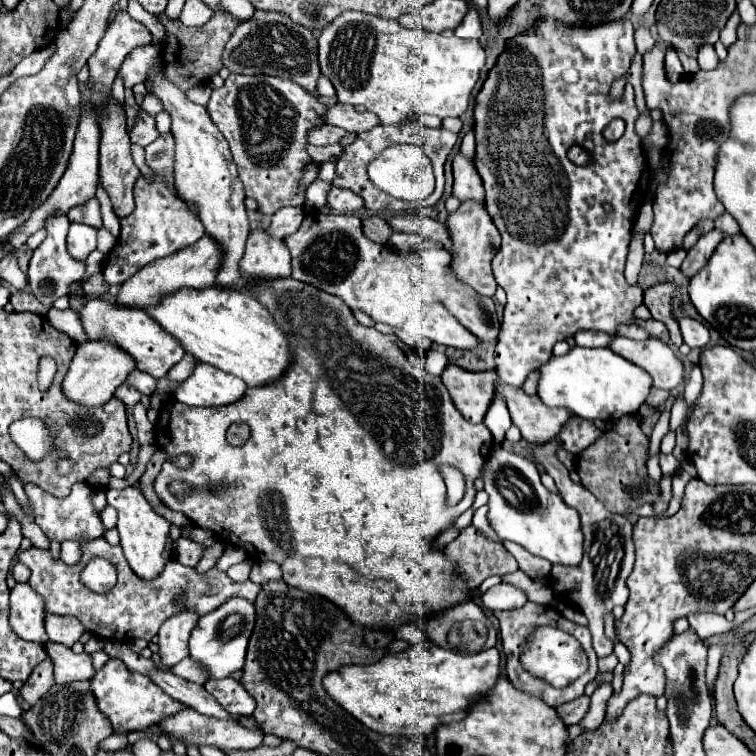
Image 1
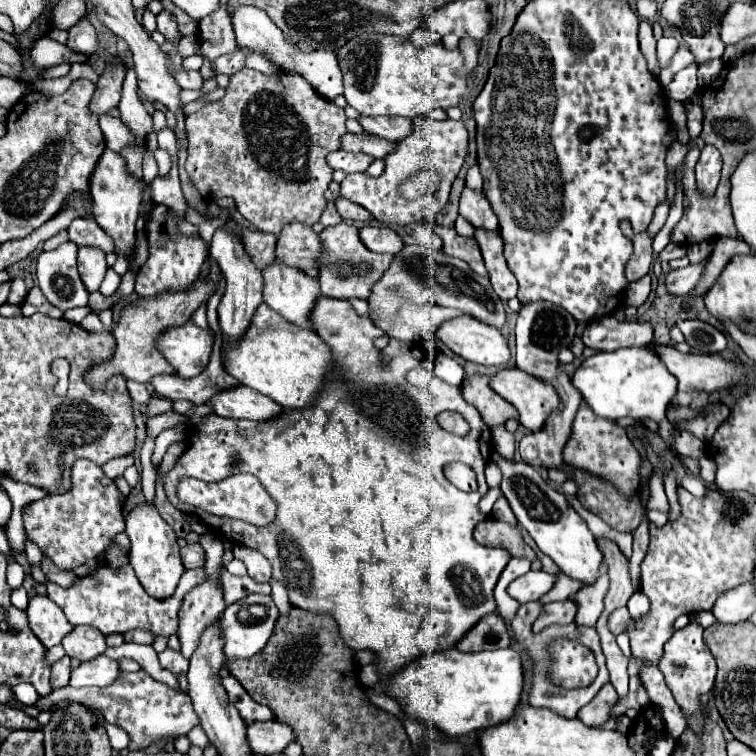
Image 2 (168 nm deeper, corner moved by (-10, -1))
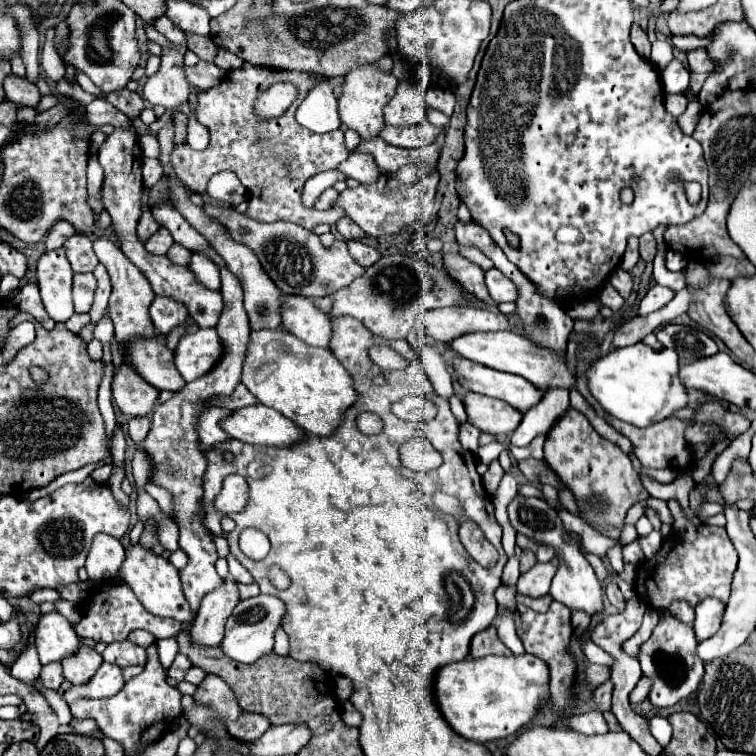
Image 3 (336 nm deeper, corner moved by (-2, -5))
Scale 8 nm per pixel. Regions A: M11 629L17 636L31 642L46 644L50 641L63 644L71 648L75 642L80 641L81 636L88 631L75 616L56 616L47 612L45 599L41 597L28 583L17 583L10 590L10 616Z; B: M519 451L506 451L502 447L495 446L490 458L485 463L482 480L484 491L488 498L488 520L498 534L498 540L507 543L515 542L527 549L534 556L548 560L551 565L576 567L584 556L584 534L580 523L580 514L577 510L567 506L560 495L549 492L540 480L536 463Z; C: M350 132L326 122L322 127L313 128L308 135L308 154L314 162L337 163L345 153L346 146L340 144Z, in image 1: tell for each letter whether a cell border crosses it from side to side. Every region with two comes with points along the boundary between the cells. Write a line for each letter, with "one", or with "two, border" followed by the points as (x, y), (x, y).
A: two, border (47, 612), (44, 618), (44, 627), (49, 640)
B: one
C: two, border (339, 143), (327, 145), (310, 144)

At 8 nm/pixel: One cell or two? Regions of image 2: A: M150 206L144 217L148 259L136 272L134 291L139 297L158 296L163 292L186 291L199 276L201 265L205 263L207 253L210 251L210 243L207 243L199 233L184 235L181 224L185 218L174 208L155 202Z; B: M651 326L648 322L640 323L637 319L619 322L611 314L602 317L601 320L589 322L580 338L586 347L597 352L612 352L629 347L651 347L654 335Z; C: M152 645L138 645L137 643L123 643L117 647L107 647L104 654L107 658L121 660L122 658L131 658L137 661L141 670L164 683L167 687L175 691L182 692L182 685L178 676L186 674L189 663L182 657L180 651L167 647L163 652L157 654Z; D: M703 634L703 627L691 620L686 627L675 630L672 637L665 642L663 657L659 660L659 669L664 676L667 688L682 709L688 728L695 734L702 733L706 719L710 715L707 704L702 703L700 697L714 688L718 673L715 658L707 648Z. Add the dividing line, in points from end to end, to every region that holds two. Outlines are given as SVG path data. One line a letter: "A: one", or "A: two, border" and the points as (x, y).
A: one
B: one
C: two, border (158, 654), (157, 658), (160, 663), (177, 676)
D: one

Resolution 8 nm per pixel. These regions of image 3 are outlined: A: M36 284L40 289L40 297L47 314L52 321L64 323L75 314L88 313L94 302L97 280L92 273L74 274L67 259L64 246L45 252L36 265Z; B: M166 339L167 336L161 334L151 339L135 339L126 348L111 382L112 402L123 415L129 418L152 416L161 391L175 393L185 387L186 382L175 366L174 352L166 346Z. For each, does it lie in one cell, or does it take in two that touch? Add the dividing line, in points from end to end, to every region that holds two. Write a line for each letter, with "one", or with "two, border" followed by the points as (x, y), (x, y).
A: two, border (74, 274), (71, 282), (71, 300), (75, 312)
B: two, border (121, 360), (127, 362), (137, 373), (160, 391)

